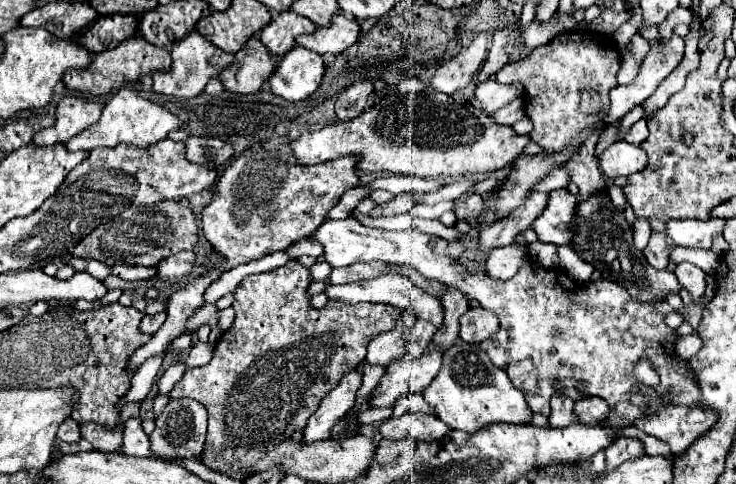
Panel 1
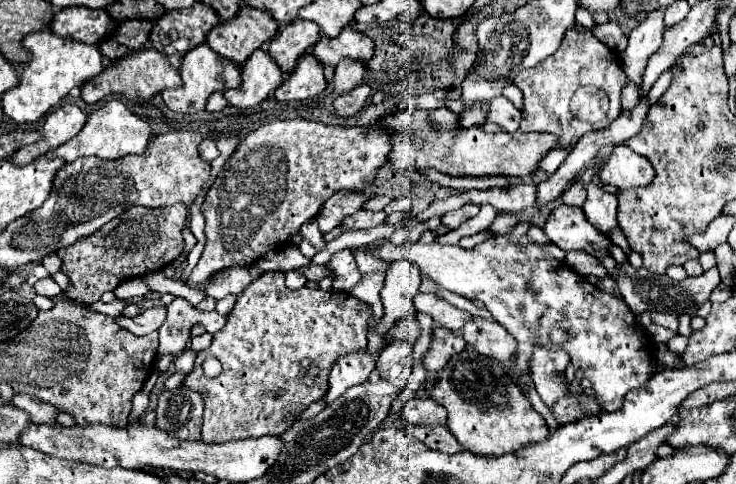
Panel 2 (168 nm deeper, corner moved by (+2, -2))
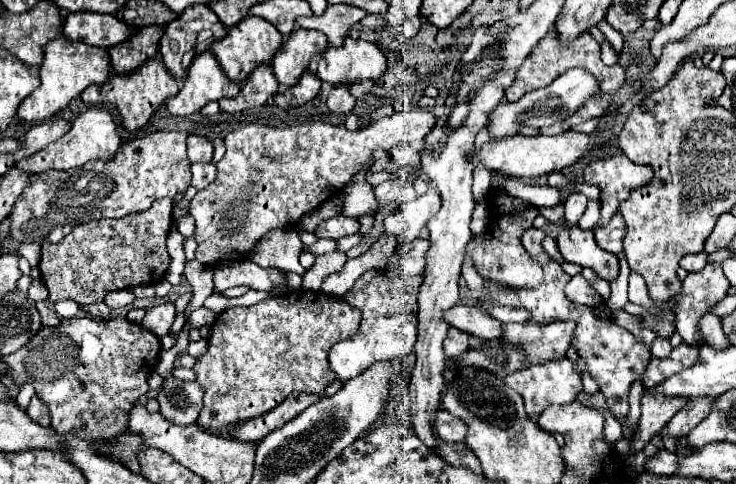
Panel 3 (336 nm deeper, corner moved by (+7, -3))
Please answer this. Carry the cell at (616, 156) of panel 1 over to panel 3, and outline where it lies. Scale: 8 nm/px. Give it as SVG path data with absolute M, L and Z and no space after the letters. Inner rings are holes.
M618 153L614 157L604 157L598 161L592 161L586 169L584 169L584 181L590 185L596 185L600 189L600 221L598 225L606 225L612 215L618 211L618 205L630 195L632 189L638 189L640 185L646 185L652 179L652 167L648 165L636 165L632 163L624 153Z

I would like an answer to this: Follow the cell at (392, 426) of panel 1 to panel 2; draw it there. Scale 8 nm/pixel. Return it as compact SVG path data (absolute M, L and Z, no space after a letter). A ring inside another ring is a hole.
M407 426L407 430L421 442L425 442L429 448L445 452L445 454L455 454L461 452L461 444L455 440L455 436L445 428L445 426Z

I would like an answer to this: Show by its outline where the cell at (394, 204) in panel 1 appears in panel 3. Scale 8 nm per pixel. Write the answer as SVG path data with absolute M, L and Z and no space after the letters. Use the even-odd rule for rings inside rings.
M338 215L338 217L334 217L334 219L322 221L322 223L316 227L314 235L316 235L318 239L340 239L340 237L344 237L344 235L356 233L358 227L360 227L358 219L352 219L352 217L346 217L346 215Z

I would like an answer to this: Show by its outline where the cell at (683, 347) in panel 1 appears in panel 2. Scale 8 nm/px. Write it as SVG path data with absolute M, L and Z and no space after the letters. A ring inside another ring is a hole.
M677 334L675 338L671 338L671 340L667 342L669 350L671 350L673 354L679 354L679 356L687 350L687 344L689 344L689 338L687 338L687 336L681 336L681 334Z

